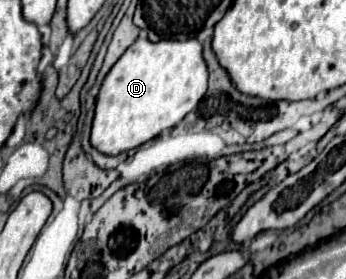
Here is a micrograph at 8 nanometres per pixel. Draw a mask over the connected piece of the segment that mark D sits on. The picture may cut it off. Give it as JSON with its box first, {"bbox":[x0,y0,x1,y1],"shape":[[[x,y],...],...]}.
{"bbox":[90,39,208,155],"shape":[[[136,39],[104,77],[104,83],[96,97],[90,145],[94,145],[104,155],[118,155],[122,151],[136,149],[142,143],[160,135],[162,131],[176,127],[178,121],[182,121],[200,103],[200,99],[206,93],[206,87],[208,71],[202,59],[202,45],[196,39],[188,41],[166,39],[158,43],[152,43],[148,39]]]}

